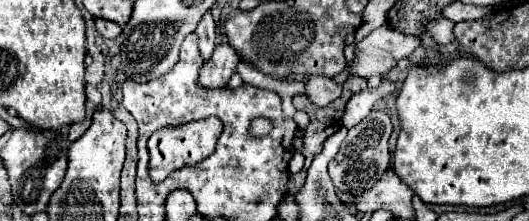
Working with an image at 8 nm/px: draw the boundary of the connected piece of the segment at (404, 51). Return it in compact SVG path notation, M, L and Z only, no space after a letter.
M382 25L354 45L350 75L362 79L378 75L380 79L388 79L388 73L396 67L396 63L410 57L418 45L418 37L404 35L394 31L390 25Z

